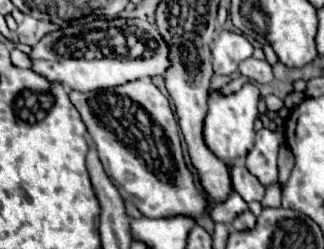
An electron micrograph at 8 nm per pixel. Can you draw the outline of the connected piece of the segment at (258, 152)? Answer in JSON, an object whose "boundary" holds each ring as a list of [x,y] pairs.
{"boundary":[[[277,126],[277,130],[261,128],[257,132],[255,148],[247,154],[247,168],[263,182],[263,186],[269,186],[277,180],[277,152],[283,144],[283,128]]]}

